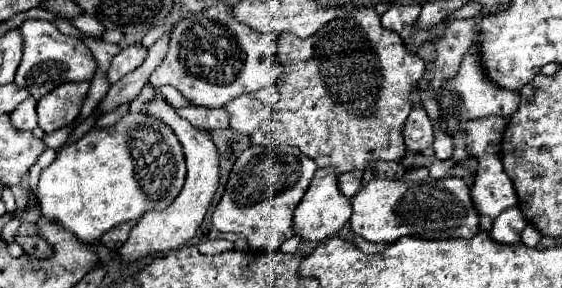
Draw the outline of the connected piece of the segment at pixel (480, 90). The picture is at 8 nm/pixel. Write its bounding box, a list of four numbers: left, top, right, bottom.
[441,46,519,164]

